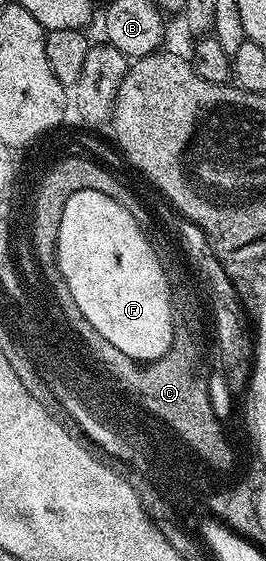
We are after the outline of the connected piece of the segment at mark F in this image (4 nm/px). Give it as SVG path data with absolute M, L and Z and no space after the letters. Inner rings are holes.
M103 189L74 191L60 210L56 256L61 276L86 320L90 320L90 324L110 340L118 352L126 352L126 356L135 362L158 360L171 346L172 295L156 249L142 228L138 228L134 216L130 216L122 204L106 196Z

